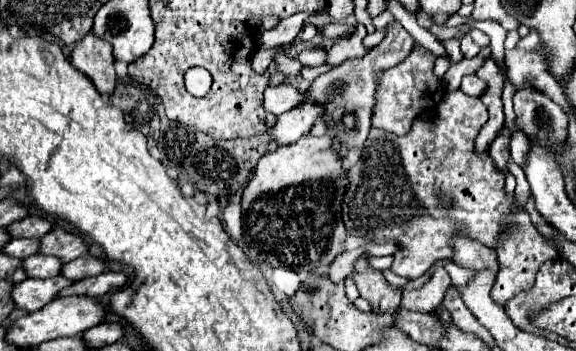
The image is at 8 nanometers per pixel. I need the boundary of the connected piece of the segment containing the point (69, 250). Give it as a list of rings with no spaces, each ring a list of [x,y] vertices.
[[[55,228],[39,238],[39,252],[57,256],[61,262],[71,262],[73,258],[87,252],[87,246],[83,244],[81,236]]]

